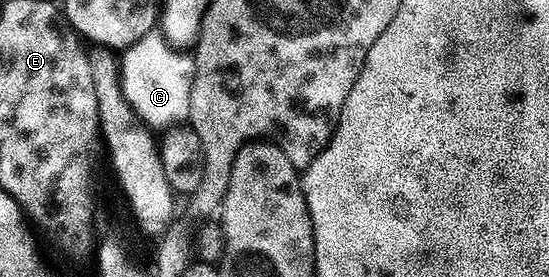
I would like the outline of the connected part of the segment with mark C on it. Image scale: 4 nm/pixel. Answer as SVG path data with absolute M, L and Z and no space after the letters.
M161 31L144 34L144 38L121 53L120 77L124 98L144 125L154 130L170 130L189 117L194 57L189 51L176 48Z

